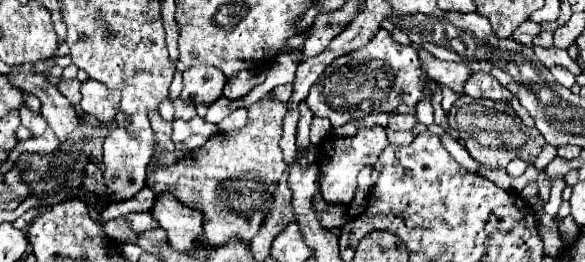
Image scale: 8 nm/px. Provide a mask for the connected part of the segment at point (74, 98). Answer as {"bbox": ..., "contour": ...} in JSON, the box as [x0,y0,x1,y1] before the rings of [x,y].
{"bbox":[57,79,81,103],"contour":[[[63,79],[57,87],[67,99],[69,103],[79,103],[81,101],[81,81],[79,79]]]}

